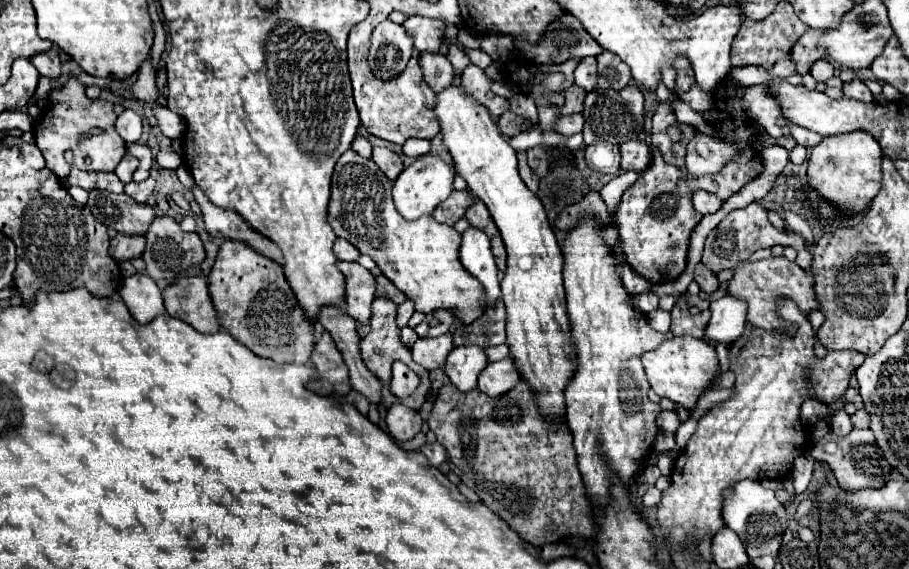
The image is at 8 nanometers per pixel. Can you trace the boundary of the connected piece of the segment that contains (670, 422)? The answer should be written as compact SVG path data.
M663 410L659 416L657 416L657 426L663 430L663 432L675 432L677 430L677 424L679 424L679 418L677 418L677 412L675 410Z

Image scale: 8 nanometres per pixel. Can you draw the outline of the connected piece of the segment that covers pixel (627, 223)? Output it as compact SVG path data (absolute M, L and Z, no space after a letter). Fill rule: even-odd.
M659 104L653 128L651 128L651 144L653 144L653 164L649 170L645 170L645 176L641 176L633 186L629 186L619 202L617 212L613 214L615 228L621 238L621 248L627 258L627 264L641 274L651 284L665 284L673 282L681 276L681 272L687 266L687 250L689 250L689 236L697 222L701 220L701 214L695 212L691 206L691 190L707 190L717 194L719 198L727 200L735 192L739 192L749 180L755 178L755 174L761 174L761 158L759 154L739 154L735 162L727 164L721 174L703 176L703 178L689 178L683 166L685 158L685 144L695 136L693 126L679 124L669 108L669 104ZM677 124L681 128L681 140L673 142L667 134L667 128Z

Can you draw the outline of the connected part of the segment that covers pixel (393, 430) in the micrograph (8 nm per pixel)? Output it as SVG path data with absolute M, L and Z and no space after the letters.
M393 404L387 412L385 422L387 422L389 434L399 442L411 440L415 434L421 432L421 426L423 426L423 420L421 420L419 412L411 410L403 404Z

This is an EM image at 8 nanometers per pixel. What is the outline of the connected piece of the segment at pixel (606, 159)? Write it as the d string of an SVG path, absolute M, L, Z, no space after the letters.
M595 142L583 152L585 162L591 170L601 174L615 174L619 170L619 146L611 142Z

